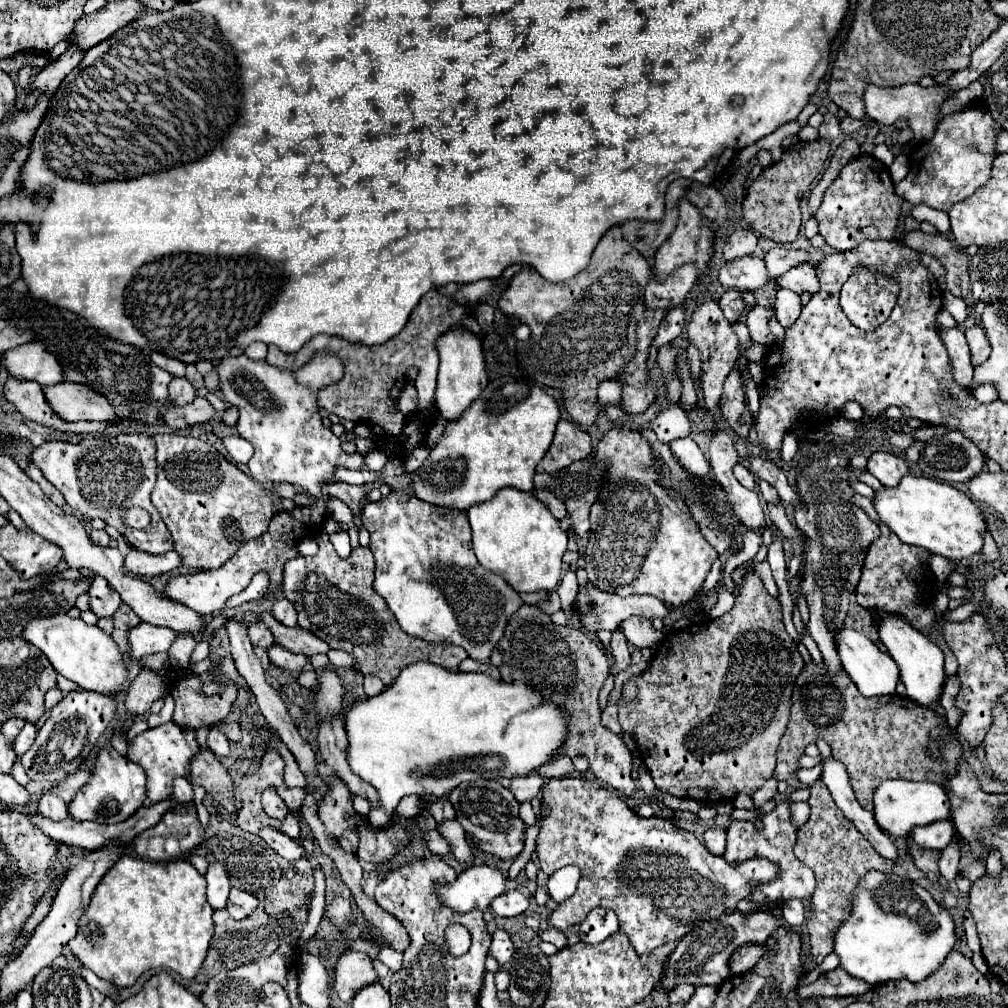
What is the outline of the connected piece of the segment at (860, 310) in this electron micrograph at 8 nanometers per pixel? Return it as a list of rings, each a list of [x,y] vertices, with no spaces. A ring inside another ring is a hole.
[[[857,267],[841,290],[841,308],[857,328],[871,332],[883,324],[897,300],[899,286],[893,278],[877,280],[875,274]]]

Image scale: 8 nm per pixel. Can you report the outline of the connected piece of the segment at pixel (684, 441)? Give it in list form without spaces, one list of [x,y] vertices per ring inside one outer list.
[[[677,438],[669,442],[669,448],[675,456],[675,460],[685,468],[685,472],[699,476],[699,478],[709,478],[711,476],[711,466],[705,460],[705,454],[701,448],[695,444],[693,438]]]

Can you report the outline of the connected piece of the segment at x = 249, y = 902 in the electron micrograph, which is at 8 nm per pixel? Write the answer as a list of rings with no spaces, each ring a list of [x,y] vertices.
[[[231,888],[229,900],[227,900],[227,910],[229,910],[233,920],[243,920],[257,908],[257,904],[259,904],[259,900],[255,896],[251,896],[243,890]]]

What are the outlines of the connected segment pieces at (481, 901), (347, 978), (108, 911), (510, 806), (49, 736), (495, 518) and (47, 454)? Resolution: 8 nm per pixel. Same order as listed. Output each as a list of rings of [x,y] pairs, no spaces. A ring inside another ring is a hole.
[[[473,866],[463,870],[449,886],[437,886],[441,902],[457,912],[469,912],[473,908],[487,912],[493,898],[501,896],[507,888],[507,878],[495,866]]]
[[[349,950],[337,960],[333,972],[333,988],[343,1002],[351,1002],[361,988],[377,980],[379,978],[377,972],[373,970],[373,962],[365,952]]]
[[[125,854],[109,868],[101,884],[97,884],[85,914],[79,918],[77,936],[69,942],[69,948],[89,970],[119,988],[133,986],[143,972],[153,968],[171,968],[183,978],[195,978],[213,936],[211,914],[213,908],[205,898],[205,878],[191,862],[147,862]]]
[[[497,780],[463,782],[449,794],[449,800],[457,812],[459,824],[479,850],[501,860],[517,858],[521,854],[525,842],[525,822],[519,818],[521,804]]]
[[[73,690],[65,694],[63,700],[51,708],[51,714],[39,728],[39,734],[29,752],[21,756],[21,764],[29,774],[29,778],[45,786],[55,786],[67,774],[73,774],[75,770],[83,768],[87,758],[93,754],[99,736],[113,720],[115,708],[117,708],[115,700],[99,692]]]
[[[501,488],[493,500],[469,508],[467,516],[473,530],[473,550],[483,568],[503,576],[517,592],[549,592],[559,584],[567,534],[559,528],[549,508],[531,492]]]
[[[131,432],[117,436],[87,436],[79,444],[43,442],[33,450],[31,462],[43,472],[43,478],[65,496],[69,508],[81,512],[85,518],[105,520],[105,524],[117,528],[125,536],[131,548],[147,554],[165,554],[173,550],[173,538],[149,498],[157,476],[155,442],[151,436]],[[131,506],[141,506],[151,514],[151,524],[147,528],[133,530],[121,522],[123,510]]]

